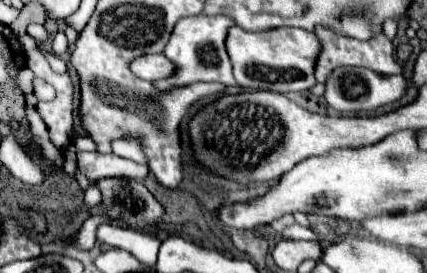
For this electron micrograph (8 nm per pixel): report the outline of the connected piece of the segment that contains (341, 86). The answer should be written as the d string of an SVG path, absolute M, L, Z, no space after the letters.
M340 67L326 79L324 99L338 111L372 111L386 103L398 101L406 91L406 79L402 75L378 75L364 67Z

